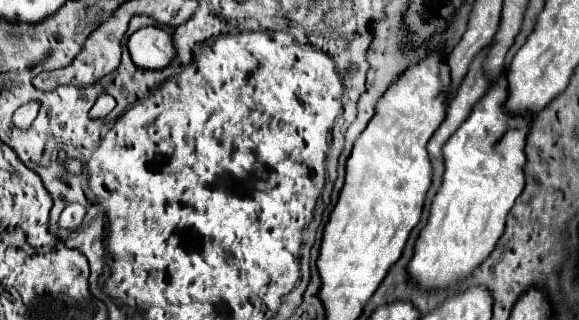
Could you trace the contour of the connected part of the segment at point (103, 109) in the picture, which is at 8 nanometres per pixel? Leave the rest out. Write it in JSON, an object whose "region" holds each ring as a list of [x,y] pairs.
{"region":[[[101,95],[101,97],[97,99],[97,103],[91,107],[89,119],[105,119],[105,117],[113,111],[113,107],[115,107],[113,97],[109,97],[109,95]]]}

